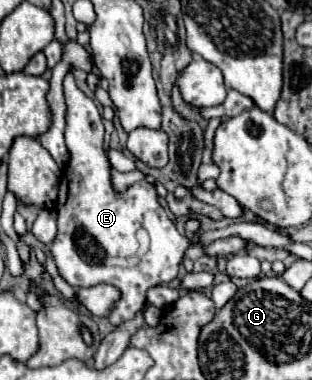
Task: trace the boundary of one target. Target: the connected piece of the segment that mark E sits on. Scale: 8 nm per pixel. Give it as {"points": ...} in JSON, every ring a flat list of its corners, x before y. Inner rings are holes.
{"points":[[67,73,63,81,65,95,65,143,69,149,69,163,63,171,59,185,57,211,57,237,51,245,51,255,57,263,59,275,71,285,99,285,113,283,121,289,121,299,109,315,113,325,135,317,145,305,145,291,157,285,165,285,177,277,179,263,189,247,167,211,161,207,157,191,151,183,139,181,117,193,111,181,111,167,103,149,103,119,93,99,89,99,75,85,73,73],[145,229,151,237,147,251,139,253,137,231]]}

